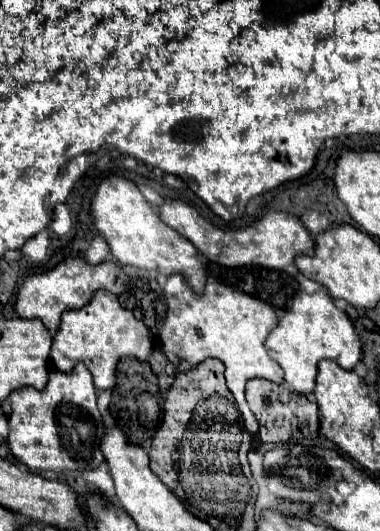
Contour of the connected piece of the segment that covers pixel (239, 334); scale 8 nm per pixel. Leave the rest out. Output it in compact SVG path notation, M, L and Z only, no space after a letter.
M173 274L165 284L167 300L167 318L159 332L161 350L179 372L195 368L205 358L217 358L225 364L225 380L231 390L235 404L243 416L245 430L251 436L257 436L257 422L253 412L245 402L245 384L251 378L265 378L275 384L283 384L283 372L277 362L273 362L265 350L265 340L269 332L277 326L275 310L255 300L243 292L231 290L219 282L209 282L205 294L195 294L183 280L183 276Z

